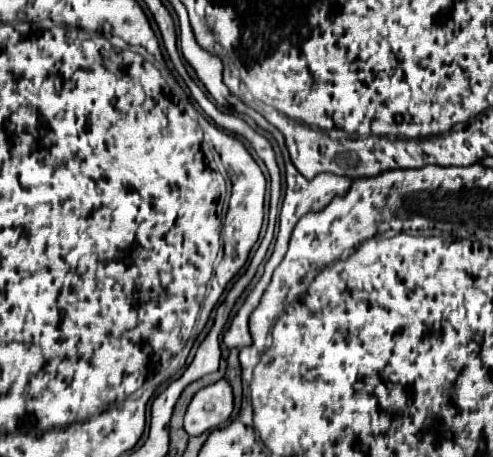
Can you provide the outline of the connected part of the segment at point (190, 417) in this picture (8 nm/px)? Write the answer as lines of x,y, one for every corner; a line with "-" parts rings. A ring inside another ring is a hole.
225,379
199,389
185,413
185,431
189,437
215,429
233,413
233,391

